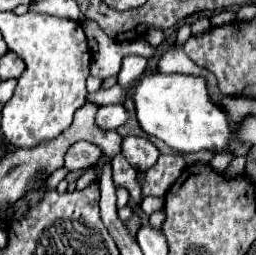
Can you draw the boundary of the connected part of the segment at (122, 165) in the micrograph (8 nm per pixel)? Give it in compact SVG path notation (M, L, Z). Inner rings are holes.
M116 155L113 158L113 181L115 181L115 185L119 187L119 185L125 185L127 189L129 189L129 193L131 193L131 199L139 205L143 199L143 195L141 195L141 187L139 187L139 183L135 181L135 172L137 172L123 157L123 155Z

